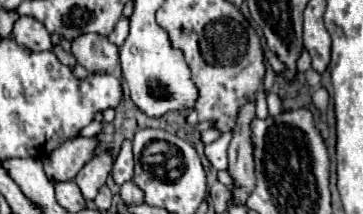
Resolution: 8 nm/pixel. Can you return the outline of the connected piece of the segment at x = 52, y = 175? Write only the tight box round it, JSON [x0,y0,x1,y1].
[42,137,98,181]

